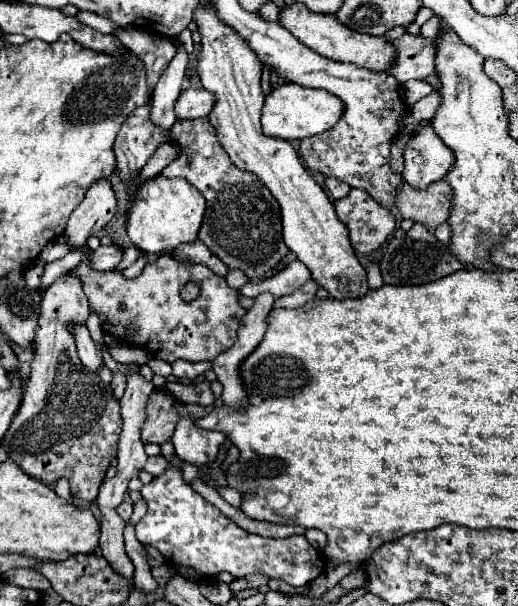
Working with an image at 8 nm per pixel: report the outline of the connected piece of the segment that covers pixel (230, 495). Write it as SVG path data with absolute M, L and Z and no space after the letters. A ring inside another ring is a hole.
M223 486L223 488L219 488L219 494L221 494L231 506L241 508L241 494L239 494L235 488L231 488L231 486Z

